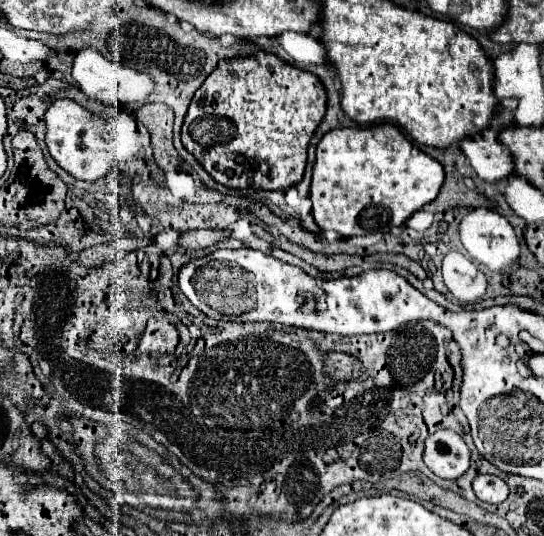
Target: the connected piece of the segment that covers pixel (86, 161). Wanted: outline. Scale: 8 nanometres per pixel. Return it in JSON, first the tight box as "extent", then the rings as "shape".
{"extent":[46,99,146,181],"shape":[[[56,99],[46,111],[46,145],[56,163],[72,177],[98,181],[112,169],[138,161],[146,145],[146,135],[140,135],[138,123],[128,113],[114,113],[102,119],[70,99]]]}

